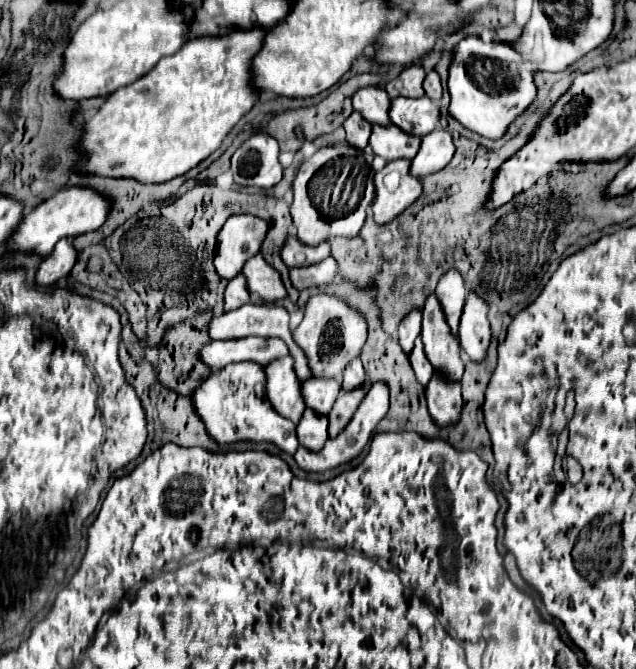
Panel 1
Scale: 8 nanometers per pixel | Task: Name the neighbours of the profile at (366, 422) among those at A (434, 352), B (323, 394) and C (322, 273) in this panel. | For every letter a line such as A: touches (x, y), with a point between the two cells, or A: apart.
A: apart
B: apart
C: apart

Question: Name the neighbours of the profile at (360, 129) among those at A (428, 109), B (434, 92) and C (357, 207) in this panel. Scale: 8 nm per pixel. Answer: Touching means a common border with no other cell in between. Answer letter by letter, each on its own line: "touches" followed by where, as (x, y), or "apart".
A: apart
B: apart
C: touches (355, 146)

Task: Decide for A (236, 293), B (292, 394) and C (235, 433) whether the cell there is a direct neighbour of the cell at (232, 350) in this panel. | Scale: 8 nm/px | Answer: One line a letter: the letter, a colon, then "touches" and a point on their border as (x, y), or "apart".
A: apart
B: touches (277, 358)
C: touches (240, 361)

